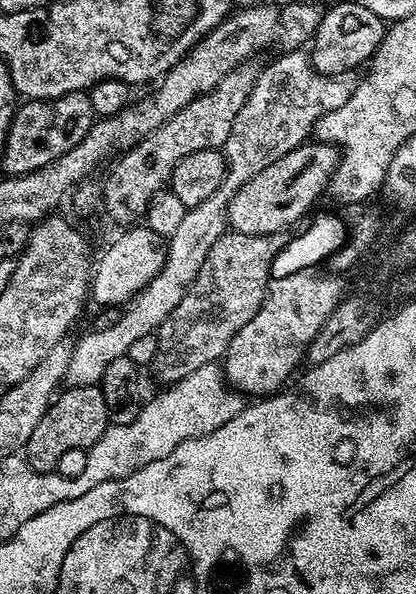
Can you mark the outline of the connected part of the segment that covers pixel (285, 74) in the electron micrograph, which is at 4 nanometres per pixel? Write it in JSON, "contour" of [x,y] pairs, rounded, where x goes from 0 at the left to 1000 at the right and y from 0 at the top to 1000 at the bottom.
{"contour":[[[731,84],[690,86],[668,94],[659,106],[620,118],[613,143],[594,170],[584,170],[584,184],[575,184],[565,210],[555,210],[555,231],[546,231],[536,249],[536,311],[526,311],[498,338],[447,354],[438,375],[421,384],[416,396],[404,397],[394,418],[397,443],[380,463],[308,512],[305,520],[293,522],[286,540],[260,554],[207,556],[207,564],[178,576],[154,640],[163,650],[240,646],[248,628],[257,628],[257,614],[267,614],[276,601],[308,598],[325,572],[370,562],[392,547],[469,473],[519,402],[546,389],[541,350],[555,345],[555,332],[565,332],[565,325],[575,325],[575,318],[584,318],[613,291],[630,290],[671,264],[731,242],[755,226],[762,205],[796,190],[796,184],[825,177],[858,146],[861,128],[849,120],[829,120],[820,126],[769,126]]]}

